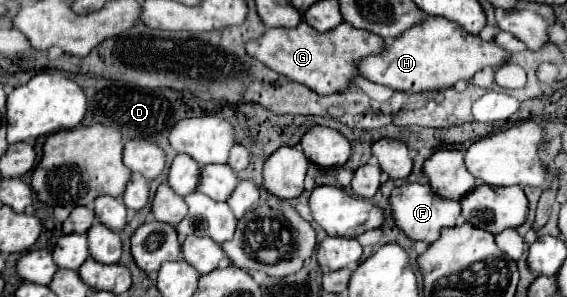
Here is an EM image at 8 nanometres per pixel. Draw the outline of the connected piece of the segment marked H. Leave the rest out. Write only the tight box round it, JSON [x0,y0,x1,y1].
[359,16,511,92]

